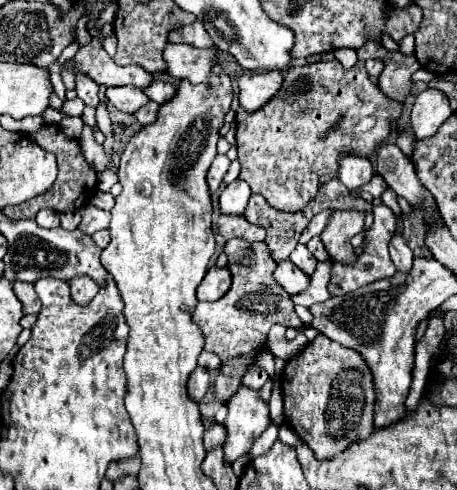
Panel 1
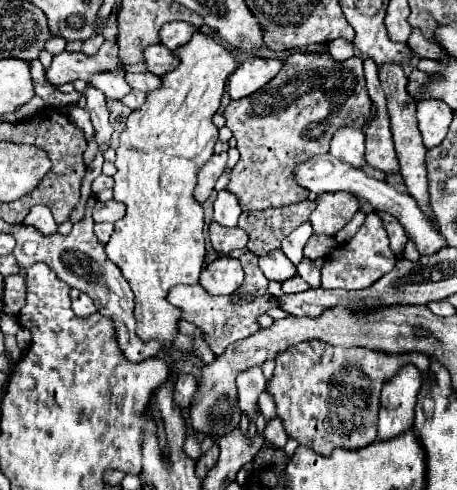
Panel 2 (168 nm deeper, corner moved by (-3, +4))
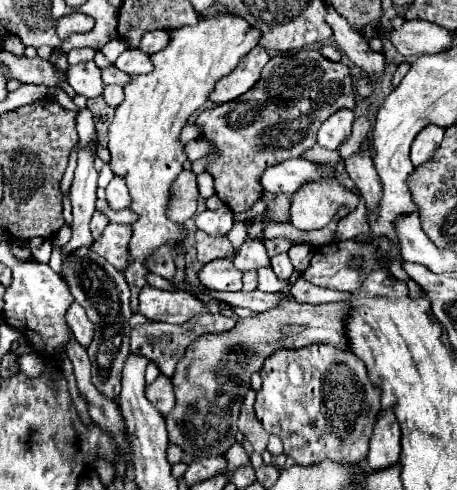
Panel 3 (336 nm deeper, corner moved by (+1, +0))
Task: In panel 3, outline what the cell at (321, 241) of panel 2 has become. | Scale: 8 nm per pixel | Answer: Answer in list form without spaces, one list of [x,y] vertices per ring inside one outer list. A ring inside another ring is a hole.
[[[294,244],[288,252],[290,260],[292,260],[292,266],[296,272],[304,272],[304,268],[308,268],[308,262],[310,262],[310,256],[312,256],[312,246],[308,244]]]

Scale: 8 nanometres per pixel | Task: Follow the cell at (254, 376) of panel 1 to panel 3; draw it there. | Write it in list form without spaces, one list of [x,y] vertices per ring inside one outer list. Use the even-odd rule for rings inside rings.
[[[250,388],[244,402],[242,402],[242,410],[238,416],[238,428],[244,434],[244,438],[252,444],[254,452],[262,454],[266,450],[270,434],[264,432],[264,428],[260,426],[260,422],[254,416],[254,396],[256,396],[256,392]]]

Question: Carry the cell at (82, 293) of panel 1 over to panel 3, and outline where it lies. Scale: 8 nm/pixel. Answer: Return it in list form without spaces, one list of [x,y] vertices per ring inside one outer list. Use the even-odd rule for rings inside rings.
[[[74,302],[74,304],[68,308],[66,320],[68,320],[68,326],[70,326],[72,332],[74,332],[76,342],[78,342],[82,348],[88,348],[90,342],[92,342],[92,336],[94,336],[94,328],[92,328],[92,322],[88,320],[84,308],[80,308],[80,304]]]

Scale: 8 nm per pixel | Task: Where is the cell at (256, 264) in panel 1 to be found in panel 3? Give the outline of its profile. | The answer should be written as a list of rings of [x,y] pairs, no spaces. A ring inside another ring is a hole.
[[[144,286],[138,296],[138,312],[148,320],[160,320],[170,324],[182,324],[194,314],[206,312],[202,302],[188,292],[158,290]]]

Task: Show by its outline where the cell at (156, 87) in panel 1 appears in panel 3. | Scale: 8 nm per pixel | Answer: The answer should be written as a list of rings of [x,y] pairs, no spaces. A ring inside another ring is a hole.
[[[108,66],[108,68],[102,68],[102,80],[104,84],[116,84],[116,86],[126,86],[130,82],[130,76],[120,72],[118,68],[114,66]]]

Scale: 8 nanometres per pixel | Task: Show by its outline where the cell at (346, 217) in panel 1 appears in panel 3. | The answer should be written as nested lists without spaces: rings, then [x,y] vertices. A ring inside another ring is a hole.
[[[312,180],[290,198],[290,224],[298,230],[320,230],[338,212],[340,206],[356,208],[358,196],[344,188],[340,180]]]

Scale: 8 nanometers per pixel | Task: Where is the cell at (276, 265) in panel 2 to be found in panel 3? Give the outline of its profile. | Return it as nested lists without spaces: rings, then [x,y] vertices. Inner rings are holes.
[[[246,240],[232,258],[234,266],[240,270],[258,270],[258,268],[270,268],[270,258],[266,254],[266,248],[258,240]]]

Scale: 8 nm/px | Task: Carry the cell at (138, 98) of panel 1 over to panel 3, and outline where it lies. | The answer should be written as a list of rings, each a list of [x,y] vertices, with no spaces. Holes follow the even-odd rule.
[[[92,60],[68,66],[68,84],[76,90],[76,94],[82,94],[86,98],[100,96],[104,88],[100,80],[100,68]]]

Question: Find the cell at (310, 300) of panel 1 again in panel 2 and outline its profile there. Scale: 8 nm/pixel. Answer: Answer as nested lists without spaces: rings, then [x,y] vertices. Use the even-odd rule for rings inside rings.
[[[294,276],[286,282],[282,282],[282,290],[286,294],[298,294],[298,292],[306,292],[308,290],[308,284],[304,284],[304,280],[300,280],[300,276]]]

